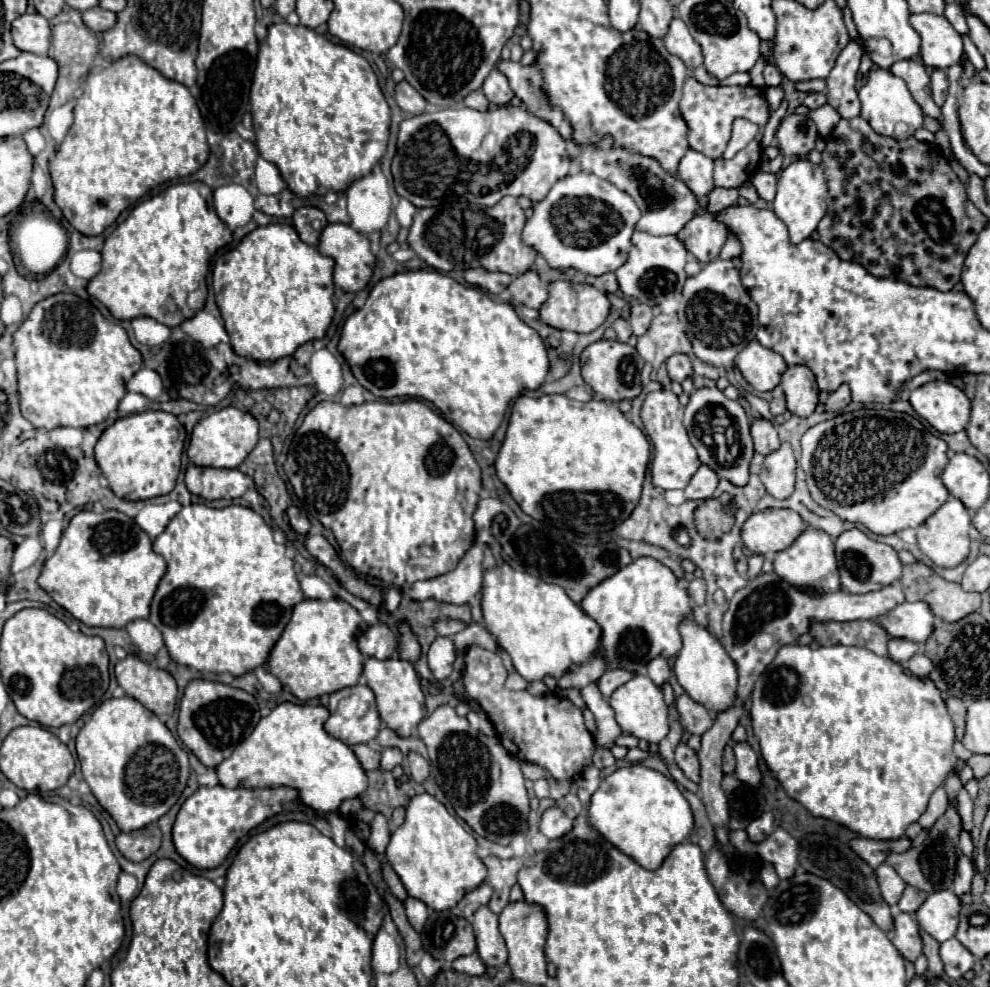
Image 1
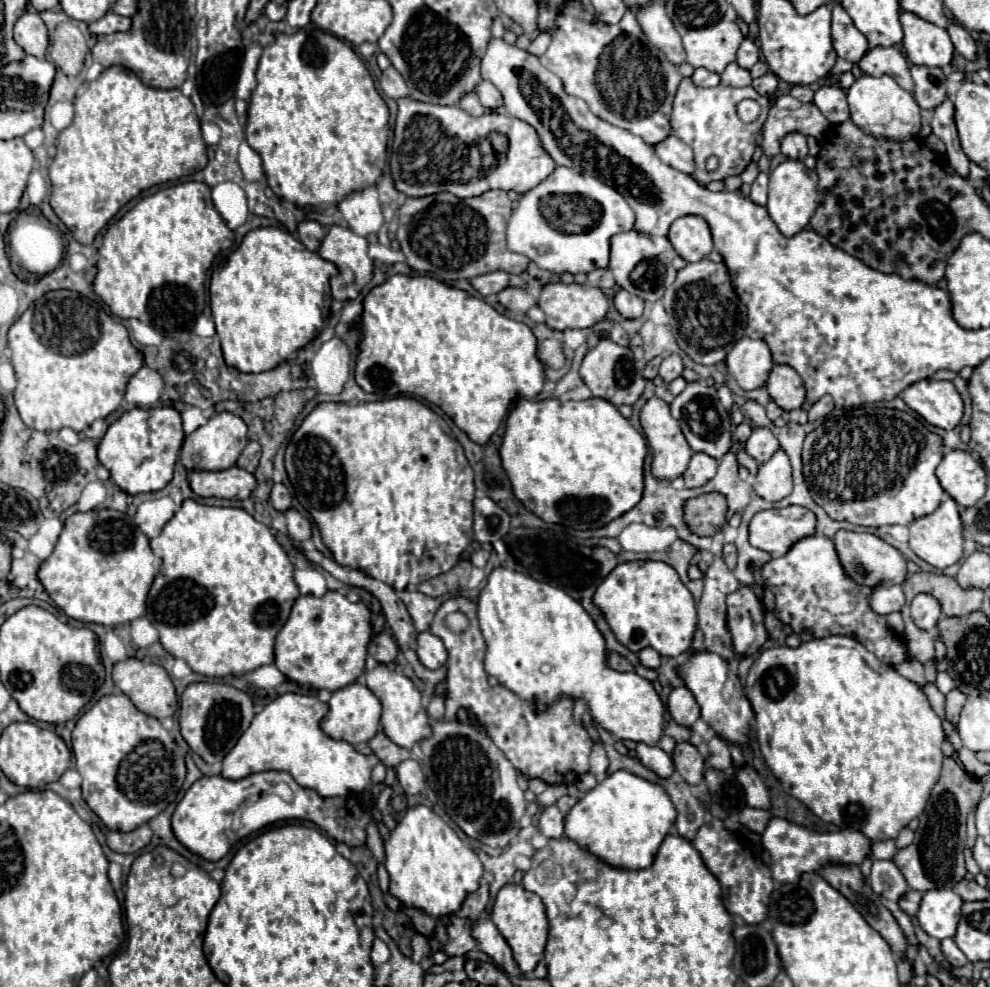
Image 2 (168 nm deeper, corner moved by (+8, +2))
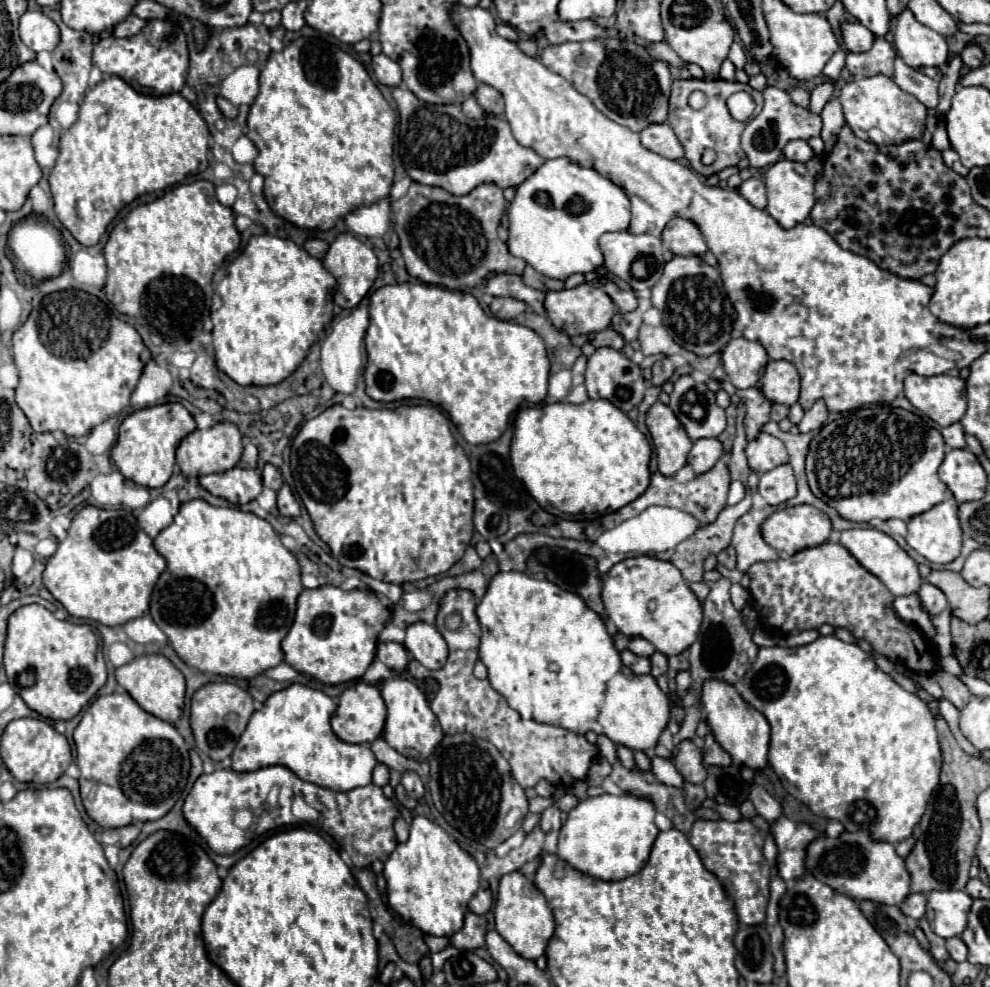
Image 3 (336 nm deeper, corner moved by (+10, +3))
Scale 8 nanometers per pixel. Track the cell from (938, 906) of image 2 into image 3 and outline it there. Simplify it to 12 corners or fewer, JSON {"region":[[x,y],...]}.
{"region":[[965,891],[927,895],[931,929],[961,935],[973,899]]}

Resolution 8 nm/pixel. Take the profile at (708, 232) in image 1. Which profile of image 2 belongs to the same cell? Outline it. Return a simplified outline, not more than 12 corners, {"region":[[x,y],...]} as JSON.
{"region":[[683,216],[667,234],[677,254],[699,262],[713,250],[701,216]]}

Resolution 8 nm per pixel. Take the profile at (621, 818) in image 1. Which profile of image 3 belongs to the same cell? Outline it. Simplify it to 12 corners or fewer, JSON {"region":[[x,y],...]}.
{"region":[[635,795],[581,799],[557,855],[603,881],[639,873],[659,835]]}

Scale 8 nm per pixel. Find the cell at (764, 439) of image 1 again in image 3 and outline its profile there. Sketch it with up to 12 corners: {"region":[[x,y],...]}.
{"region":[[769,433],[749,441],[755,473],[789,461],[785,445]]}

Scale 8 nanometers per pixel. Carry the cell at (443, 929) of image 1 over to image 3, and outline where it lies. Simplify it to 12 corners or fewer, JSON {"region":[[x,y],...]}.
{"region":[[467,913],[451,935],[457,949],[485,947],[487,919]]}

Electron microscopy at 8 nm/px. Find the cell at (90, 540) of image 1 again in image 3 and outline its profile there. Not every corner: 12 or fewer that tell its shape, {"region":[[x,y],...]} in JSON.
{"region":[[87,505],[43,583],[73,617],[149,611],[165,559],[129,509]]}

